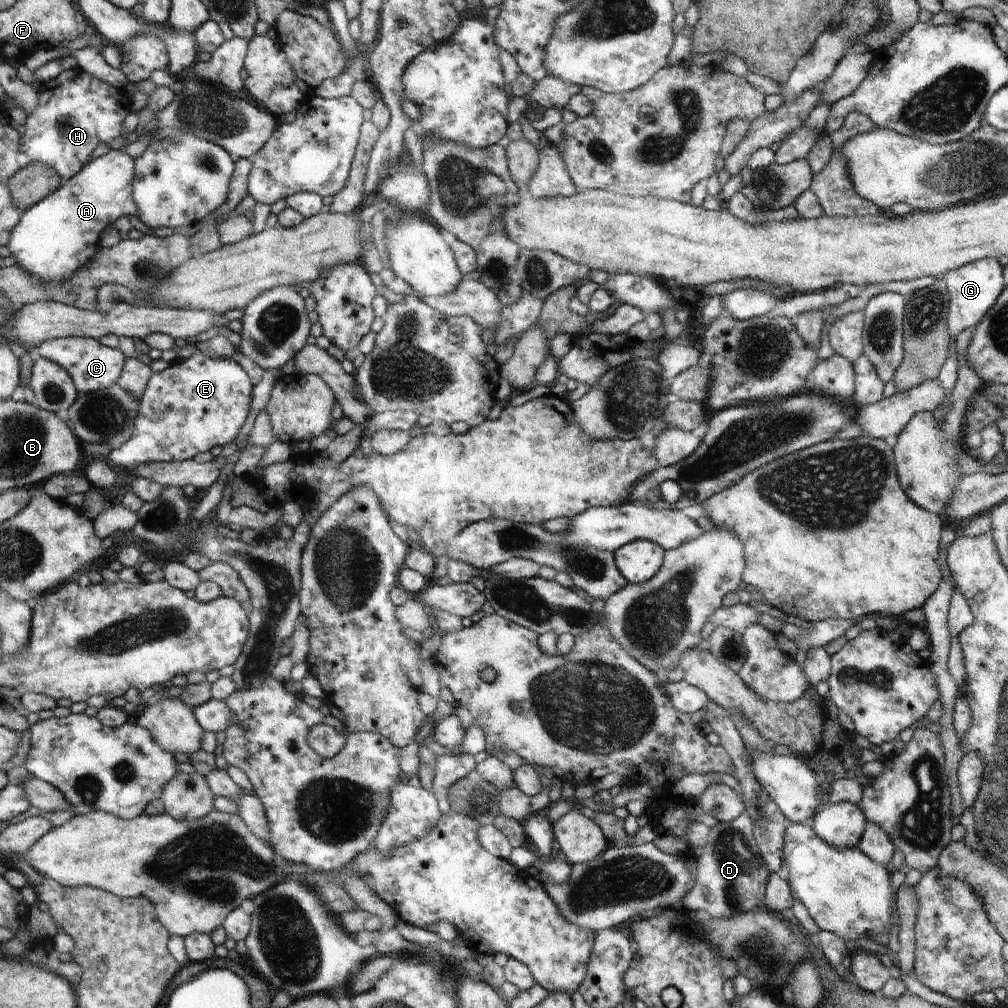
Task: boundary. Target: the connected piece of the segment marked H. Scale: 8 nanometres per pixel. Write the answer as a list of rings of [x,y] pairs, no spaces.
[[[81,66],[62,72],[41,90],[40,106],[26,120],[26,133],[21,141],[22,154],[28,154],[32,163],[56,168],[56,172],[66,180],[74,179],[91,162],[91,156],[100,144],[111,147],[111,150],[128,146],[128,142],[124,140],[124,124],[132,114],[130,97],[124,88],[114,88],[106,84]]]

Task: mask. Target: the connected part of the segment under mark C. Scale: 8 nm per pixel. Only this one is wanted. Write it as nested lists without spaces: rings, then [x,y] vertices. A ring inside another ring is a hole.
[[[64,337],[43,343],[37,349],[36,356],[60,362],[72,374],[82,395],[116,386],[124,374],[126,360],[128,360],[121,349],[109,348],[102,340],[91,337]]]

